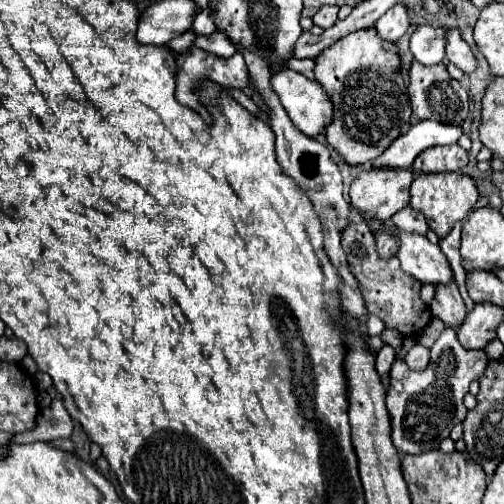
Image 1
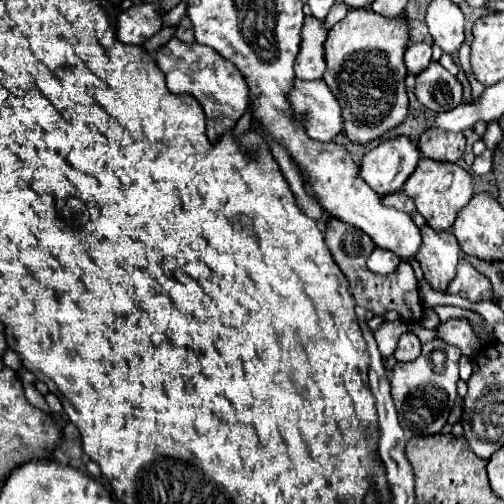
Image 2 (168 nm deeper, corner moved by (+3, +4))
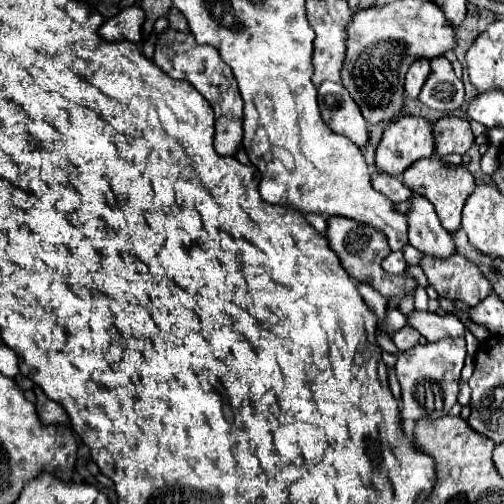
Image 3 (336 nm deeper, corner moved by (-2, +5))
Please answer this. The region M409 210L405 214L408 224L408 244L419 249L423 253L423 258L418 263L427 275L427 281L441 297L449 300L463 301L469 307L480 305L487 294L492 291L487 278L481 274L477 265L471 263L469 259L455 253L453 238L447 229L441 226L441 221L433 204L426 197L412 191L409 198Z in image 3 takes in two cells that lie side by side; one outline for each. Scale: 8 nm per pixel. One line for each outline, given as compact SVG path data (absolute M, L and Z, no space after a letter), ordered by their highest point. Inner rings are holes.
M412 191L409 210L405 214L408 224L408 244L419 249L424 256L445 259L455 253L453 238L441 221L433 204L426 197Z
M457 253L445 259L423 256L418 264L427 275L429 285L449 300L456 299L475 307L492 291L477 265Z

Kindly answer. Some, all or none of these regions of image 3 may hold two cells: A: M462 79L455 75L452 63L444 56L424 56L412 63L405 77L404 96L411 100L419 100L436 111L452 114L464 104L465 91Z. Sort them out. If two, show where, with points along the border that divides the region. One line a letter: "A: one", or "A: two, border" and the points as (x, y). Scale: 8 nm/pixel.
A: two, border (429, 57), (429, 72), (419, 91), (418, 99)

